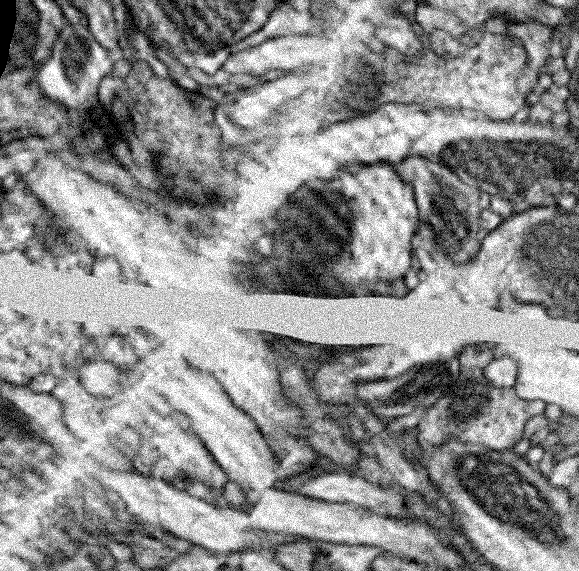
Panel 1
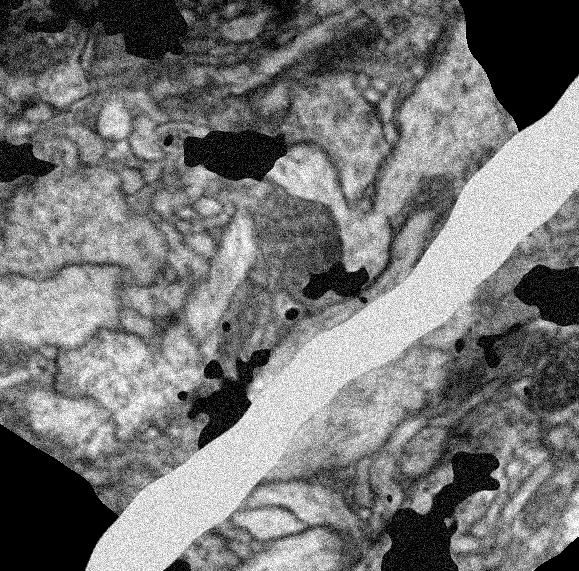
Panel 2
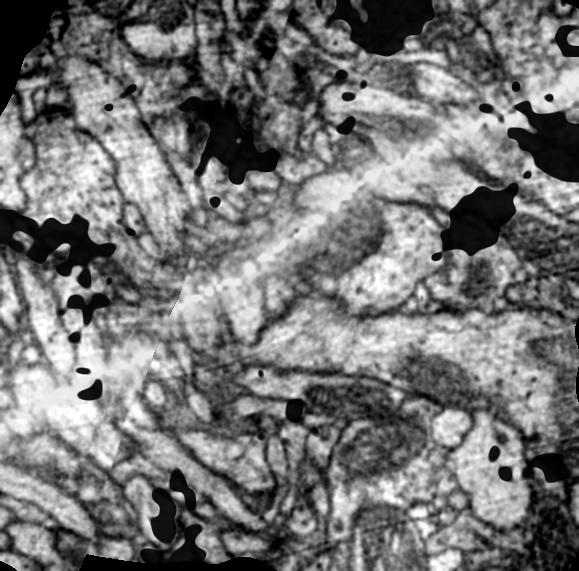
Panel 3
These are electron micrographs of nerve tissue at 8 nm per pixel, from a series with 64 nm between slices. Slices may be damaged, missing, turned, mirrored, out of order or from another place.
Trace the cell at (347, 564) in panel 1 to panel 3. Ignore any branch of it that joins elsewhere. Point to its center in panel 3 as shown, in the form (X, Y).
(236, 542)

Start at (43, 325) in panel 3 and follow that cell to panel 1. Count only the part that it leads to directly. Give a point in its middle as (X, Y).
(43, 409)

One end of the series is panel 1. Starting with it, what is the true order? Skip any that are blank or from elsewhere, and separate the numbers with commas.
1, 3, 2

